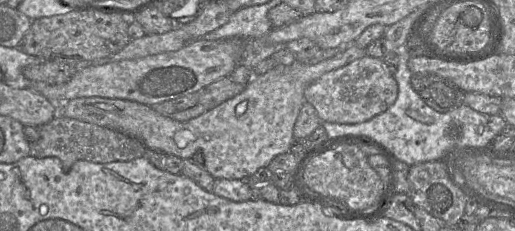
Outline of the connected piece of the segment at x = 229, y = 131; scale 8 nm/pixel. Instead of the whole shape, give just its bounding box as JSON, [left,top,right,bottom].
[57,43,366,181]

